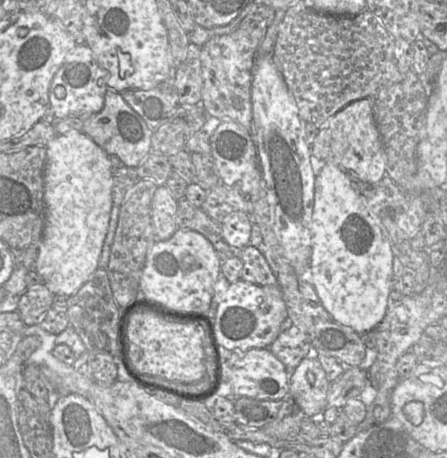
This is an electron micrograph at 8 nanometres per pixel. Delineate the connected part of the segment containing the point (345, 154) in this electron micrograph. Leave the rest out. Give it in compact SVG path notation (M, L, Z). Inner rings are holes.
M371 99L353 101L332 116L319 128L310 151L321 162L338 166L362 182L375 184L382 180L386 176L387 157L374 120Z

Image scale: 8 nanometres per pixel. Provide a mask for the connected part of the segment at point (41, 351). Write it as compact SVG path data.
M38 324L26 326L22 332L14 335L14 344L17 345L24 337L32 335L39 337L40 345L31 353L27 364L45 366L57 374L75 372L71 365L67 365L53 356L52 350L56 345L56 335L43 330Z

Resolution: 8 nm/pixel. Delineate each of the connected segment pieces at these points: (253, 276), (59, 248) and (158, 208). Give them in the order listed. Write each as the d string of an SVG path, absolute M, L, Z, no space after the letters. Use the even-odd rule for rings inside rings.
M248 245L241 251L243 268L241 279L260 286L278 285L276 276L263 254L254 246Z
M83 131L58 134L46 146L44 169L45 224L35 270L53 294L74 295L98 269L113 206L112 165L107 153Z
M165 185L159 186L151 201L151 218L156 240L167 240L179 229L177 210L178 201Z

